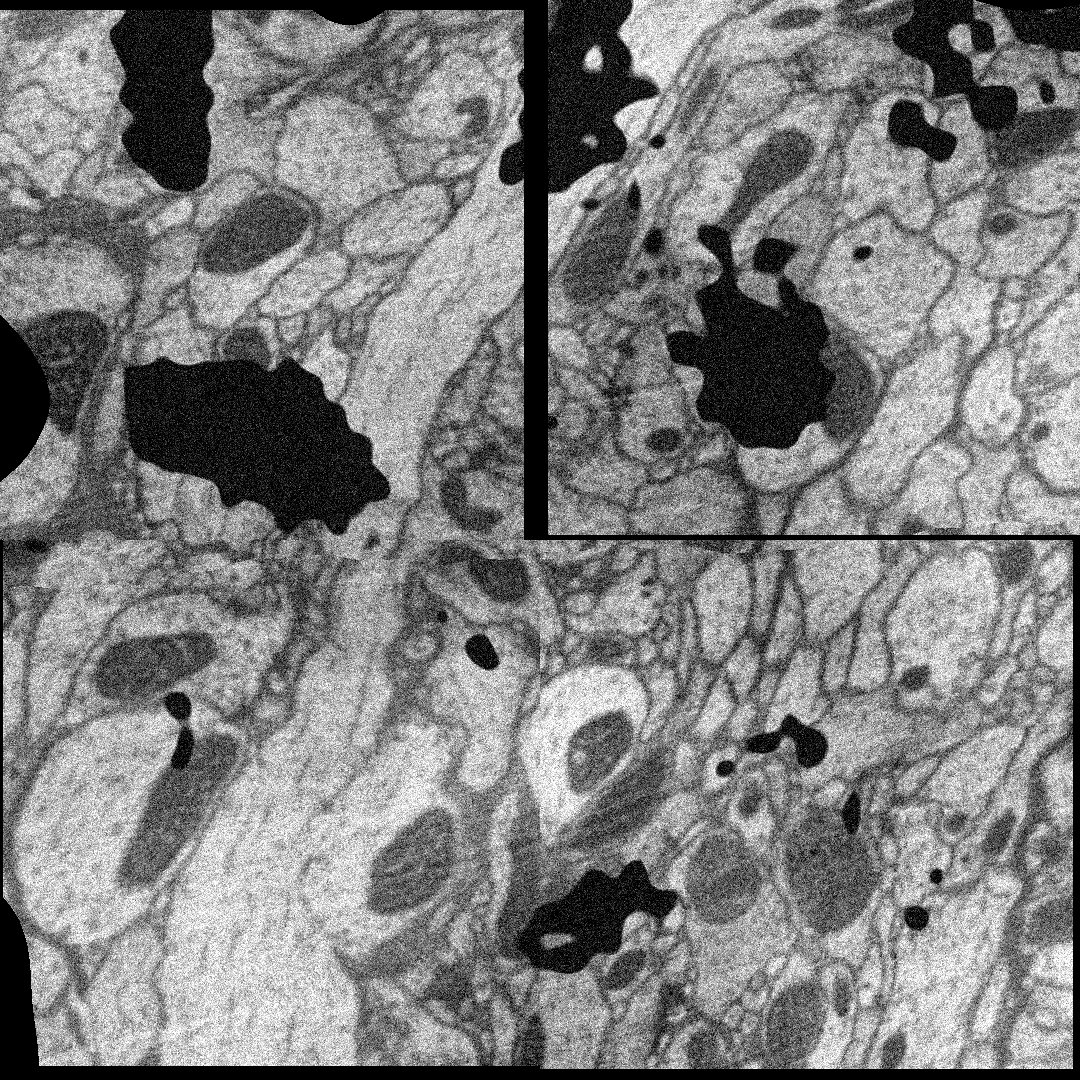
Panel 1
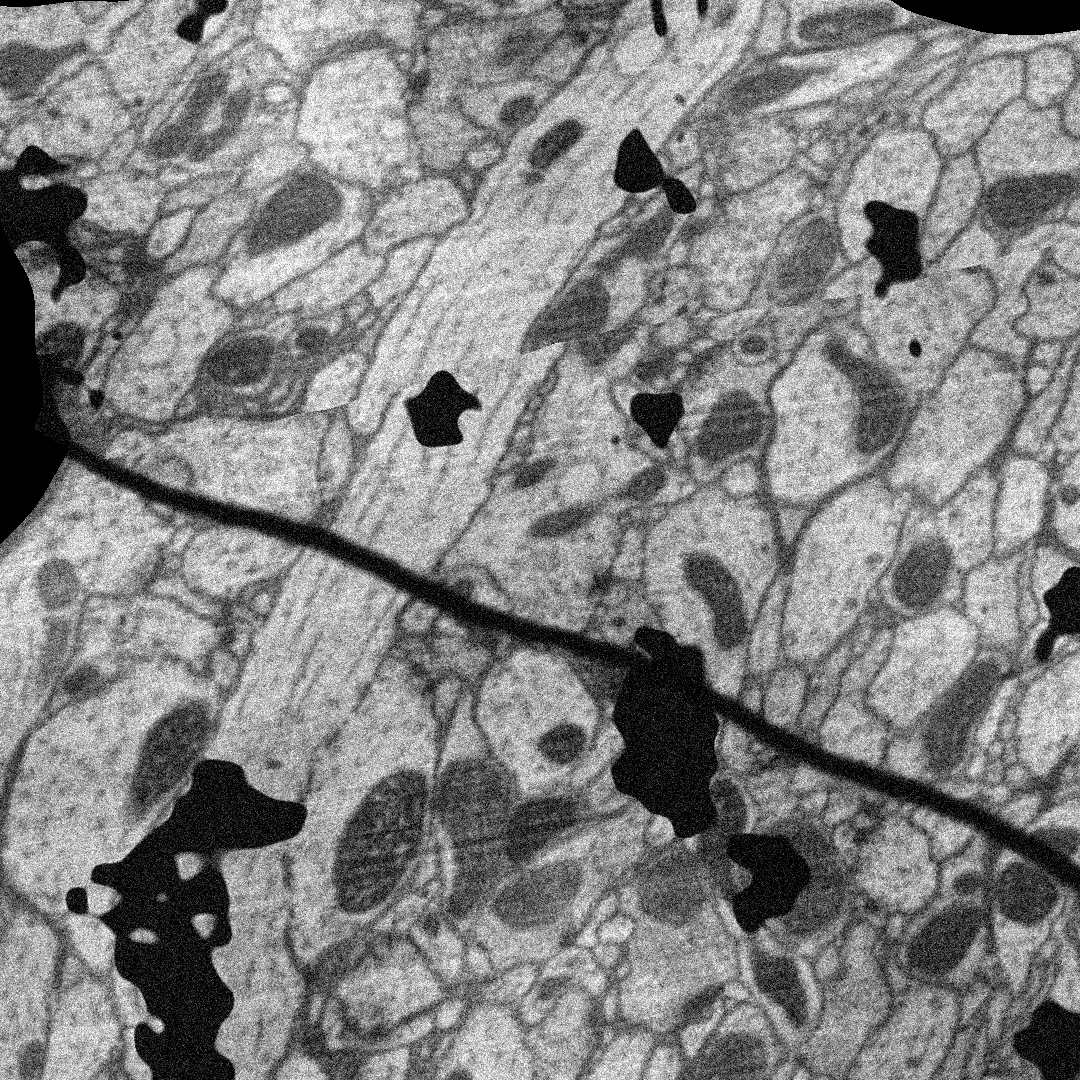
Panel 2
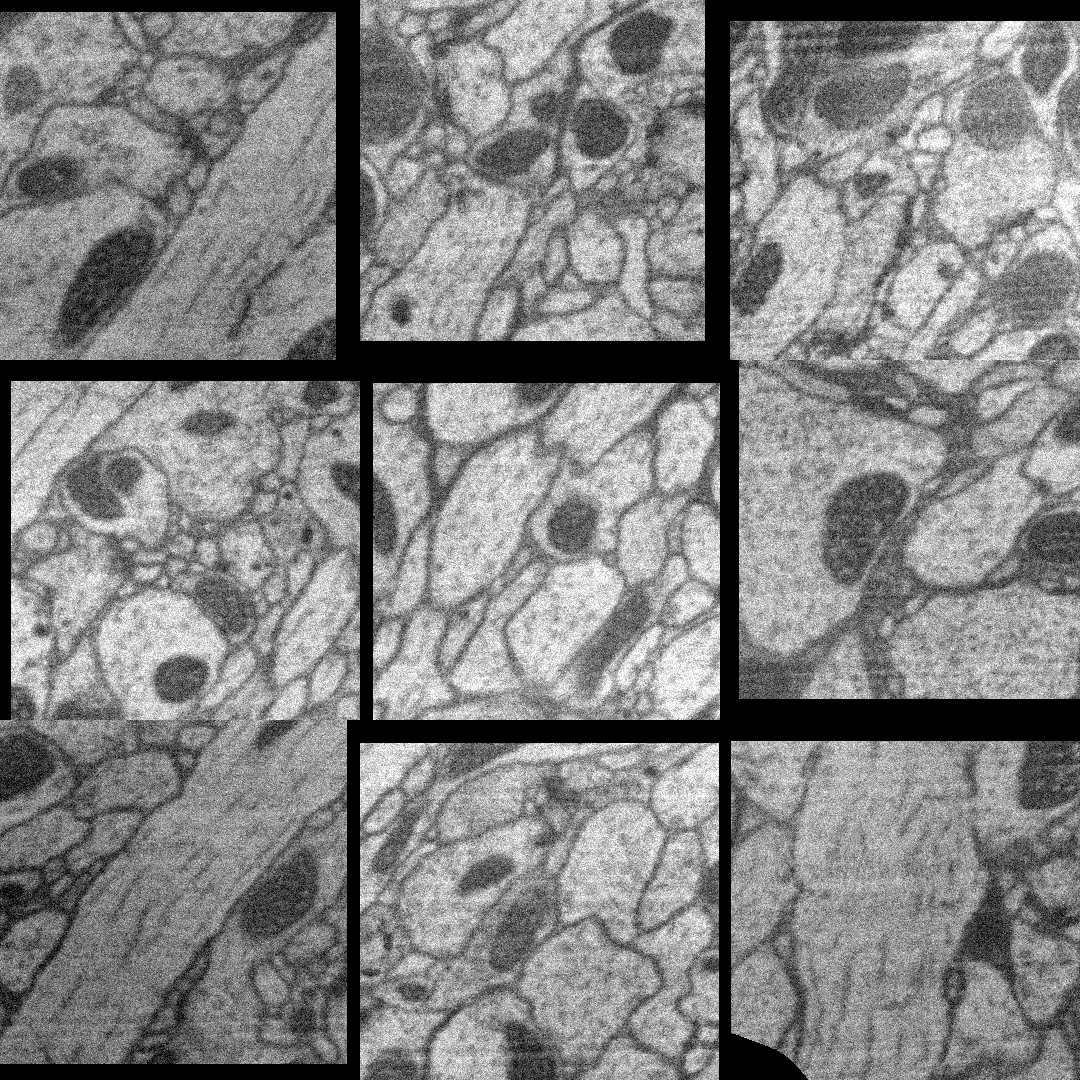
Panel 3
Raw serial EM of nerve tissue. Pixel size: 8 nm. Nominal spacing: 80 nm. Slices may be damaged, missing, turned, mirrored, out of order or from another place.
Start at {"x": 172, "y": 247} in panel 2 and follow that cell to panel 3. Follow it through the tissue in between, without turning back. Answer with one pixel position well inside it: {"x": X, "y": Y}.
{"x": 992, "y": 404}

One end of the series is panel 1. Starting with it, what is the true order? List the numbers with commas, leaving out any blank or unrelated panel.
1, 3, 2

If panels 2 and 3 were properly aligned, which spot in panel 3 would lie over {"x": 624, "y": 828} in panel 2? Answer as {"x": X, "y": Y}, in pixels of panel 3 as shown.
{"x": 951, "y": 44}

